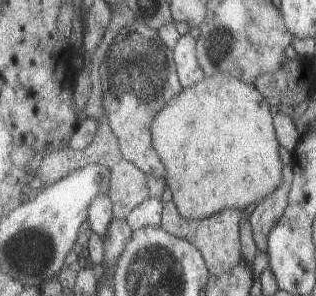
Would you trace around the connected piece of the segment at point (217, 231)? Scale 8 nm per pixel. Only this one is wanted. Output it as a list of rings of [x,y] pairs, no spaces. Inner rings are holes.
[[[174,200],[167,203],[166,206],[164,228],[168,232],[180,238],[188,239],[192,244],[195,244],[205,254],[212,275],[223,277],[244,262],[243,240],[241,240],[243,211],[228,209],[212,218],[191,220],[182,215],[179,206]]]

